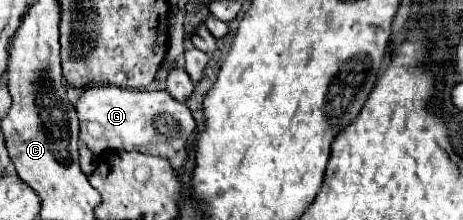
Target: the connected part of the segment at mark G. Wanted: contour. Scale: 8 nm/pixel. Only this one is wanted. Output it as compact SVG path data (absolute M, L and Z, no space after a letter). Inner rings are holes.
M91 87L77 101L77 115L81 123L81 139L93 151L93 155L103 153L105 147L117 151L139 151L145 155L165 157L171 161L173 169L181 169L187 159L187 145L191 135L197 131L197 123L185 103L173 99L167 91L137 91L121 87ZM161 115L171 115L175 127L169 133L159 133L155 119Z

